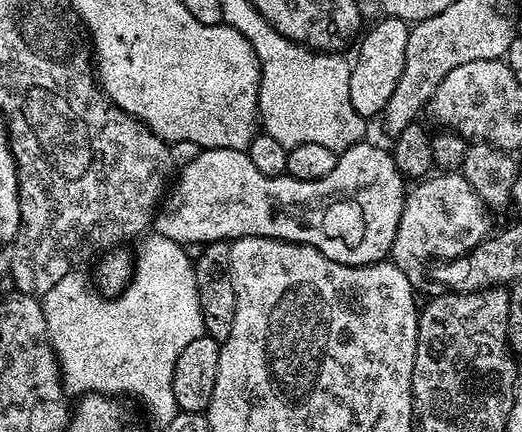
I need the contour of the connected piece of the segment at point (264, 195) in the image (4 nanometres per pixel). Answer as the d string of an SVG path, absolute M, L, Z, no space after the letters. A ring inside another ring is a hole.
M360 141L347 148L346 151L339 155L339 160L333 169L333 173L329 173L329 177L321 177L317 181L292 179L288 174L278 175L277 177L265 177L265 173L261 173L257 169L257 165L253 165L253 161L249 161L247 152L243 149L234 151L228 147L212 147L210 149L200 150L199 155L193 156L190 160L182 164L181 169L183 169L183 172L180 173L179 180L177 180L177 175L173 186L170 188L169 194L166 196L165 202L158 208L153 220L154 230L165 238L172 239L174 243L184 245L190 245L190 243L206 245L208 243L234 241L236 239L282 239L284 243L304 243L306 247L317 248L322 255L329 257L333 261L344 263L345 265L353 265L354 267L386 260L391 254L391 246L395 240L397 225L401 221L403 201L405 198L405 180L403 174L395 167L395 162L393 161L390 150L383 148L382 151L381 148L374 147L373 144L367 142L368 141Z

